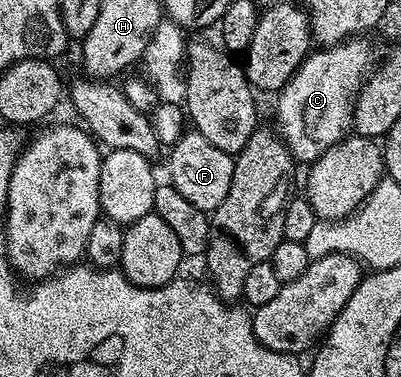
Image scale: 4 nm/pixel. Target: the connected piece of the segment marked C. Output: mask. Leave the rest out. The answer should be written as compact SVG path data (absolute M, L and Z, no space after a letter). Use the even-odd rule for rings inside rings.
M352 37L342 43L312 50L295 76L278 92L279 104L275 107L275 115L279 118L277 130L300 164L314 163L352 130L353 100L373 67L371 47L365 40Z

